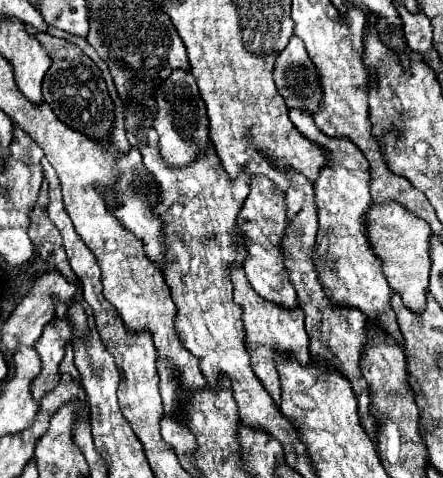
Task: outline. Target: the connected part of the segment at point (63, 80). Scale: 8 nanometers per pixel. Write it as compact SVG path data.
M27 25L27 31L37 37L37 41L47 49L53 61L43 79L43 97L51 105L55 115L65 125L89 135L91 139L107 141L109 129L113 125L113 101L107 93L99 67L73 43L59 37L51 37L49 33L41 33L31 25Z

